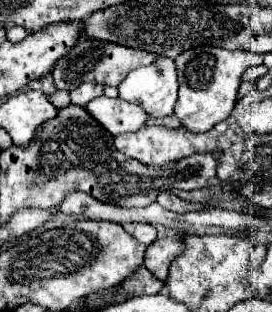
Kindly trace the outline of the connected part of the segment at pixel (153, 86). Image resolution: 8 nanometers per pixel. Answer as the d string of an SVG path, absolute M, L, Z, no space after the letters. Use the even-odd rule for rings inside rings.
M160 56L154 64L132 70L128 78L120 82L118 96L142 106L148 118L170 116L178 96L174 60Z

